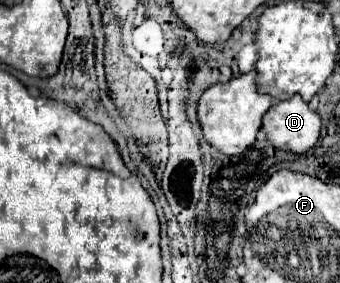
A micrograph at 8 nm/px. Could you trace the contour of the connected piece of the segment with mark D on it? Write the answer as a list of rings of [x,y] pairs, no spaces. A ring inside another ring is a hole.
[[[299,95],[273,103],[263,115],[263,129],[271,145],[293,153],[305,153],[311,149],[319,139],[321,125],[321,115]]]

